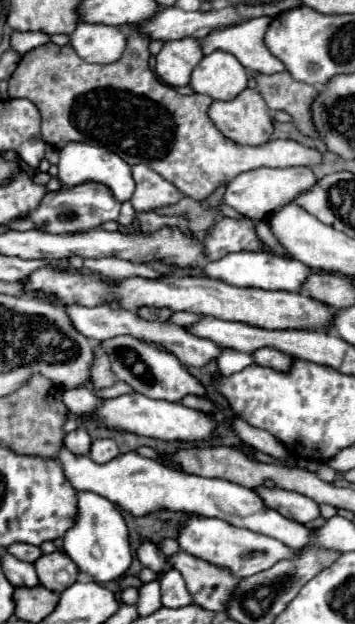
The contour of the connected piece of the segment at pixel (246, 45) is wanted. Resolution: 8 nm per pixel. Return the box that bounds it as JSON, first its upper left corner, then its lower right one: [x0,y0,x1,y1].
[199,17,285,73]

